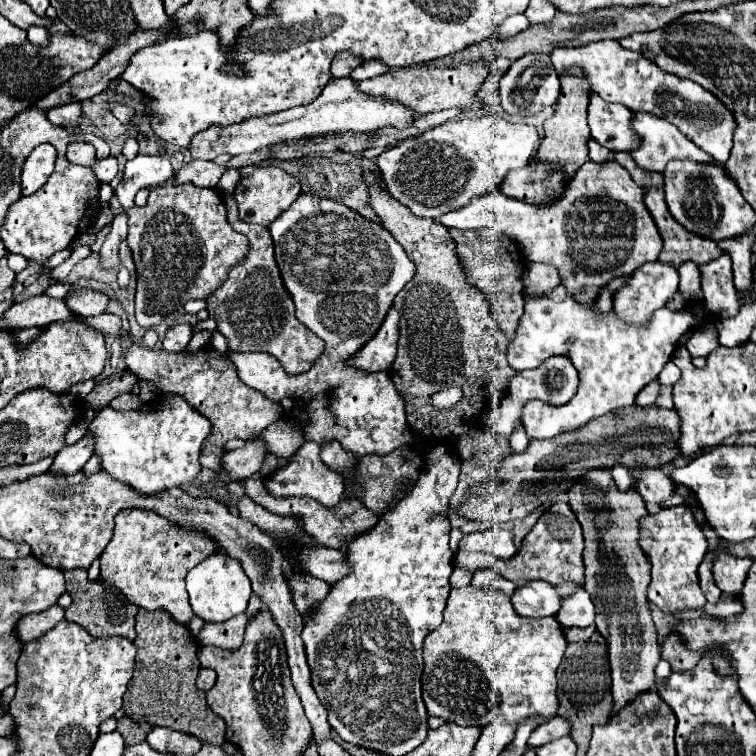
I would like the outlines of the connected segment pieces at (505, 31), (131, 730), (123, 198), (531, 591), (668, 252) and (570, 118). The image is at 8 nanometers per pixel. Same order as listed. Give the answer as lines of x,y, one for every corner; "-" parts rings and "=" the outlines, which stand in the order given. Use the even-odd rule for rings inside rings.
520,13
520,15
512,15
512,17
508,17
508,19
496,29
494,39
496,39
496,41
510,39
510,37
522,33
526,27
528,27
528,19
524,13
=
122,717
118,720
117,731
124,737
126,745
136,745
142,743
152,727
148,723
136,723
130,717
=
138,155
126,163
124,179
114,191
114,197
122,203
124,209
134,205
134,195
144,187
158,187
174,177
174,169
164,157
146,157
=
530,581
524,587
518,587
512,595
512,605
522,617
548,617
556,615
562,607
562,595
554,585
544,581
=
646,187
644,189
644,203
646,203
648,211
652,213
656,225
658,225
658,231
664,239
664,249
660,253
660,259
664,263
678,267
684,261
694,261
696,265
704,265
724,253
716,241
702,239
702,237
694,235
692,231
686,231
670,215
662,189
648,189
=
578,67
564,71
560,75
560,83
560,99
554,107
554,115
544,123
544,137
536,155
536,163
560,163
564,165
564,173
572,177
588,157
586,143
590,139
590,127
586,123
586,109
590,99
590,83
586,83
586,77
582,71
578,71

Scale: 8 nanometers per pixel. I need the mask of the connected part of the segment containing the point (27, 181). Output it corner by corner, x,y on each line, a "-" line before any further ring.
48,143
38,145
26,159
22,169
22,195
36,193
54,171
56,149

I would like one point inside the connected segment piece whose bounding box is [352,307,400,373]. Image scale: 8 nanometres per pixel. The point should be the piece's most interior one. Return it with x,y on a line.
378,354

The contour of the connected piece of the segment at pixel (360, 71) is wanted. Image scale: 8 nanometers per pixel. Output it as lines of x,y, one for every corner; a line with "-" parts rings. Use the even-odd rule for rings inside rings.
373,59
369,61
363,61
352,71
350,76
354,81
362,81
368,78
382,75
389,71
390,67
377,59

